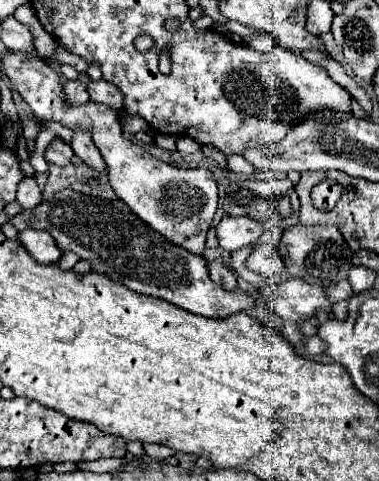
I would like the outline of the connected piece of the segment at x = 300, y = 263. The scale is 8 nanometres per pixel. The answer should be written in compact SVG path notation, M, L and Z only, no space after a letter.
M295 225L283 231L281 245L279 245L279 255L285 263L285 269L289 271L291 277L303 279L305 283L319 285L319 287L329 287L337 281L347 279L347 273L351 269L351 257L353 251L347 247L345 237L341 231L333 225L329 227L305 227L305 225Z

